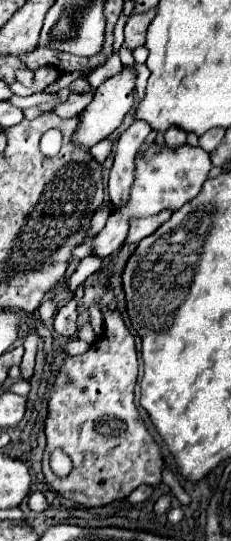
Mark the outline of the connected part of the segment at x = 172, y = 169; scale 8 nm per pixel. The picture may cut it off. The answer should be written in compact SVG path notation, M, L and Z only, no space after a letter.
M152 143L144 153L136 155L136 169L134 169L130 201L122 209L112 211L106 227L98 233L98 237L92 245L92 253L100 255L100 257L108 257L116 249L120 249L120 245L124 245L124 241L126 241L132 219L150 217L164 209L172 209L172 211L180 209L186 201L194 199L200 193L202 183L208 179L210 169L212 169L210 153L204 151L202 147L192 147L186 143L186 145L172 149L168 145L160 147L160 145Z

